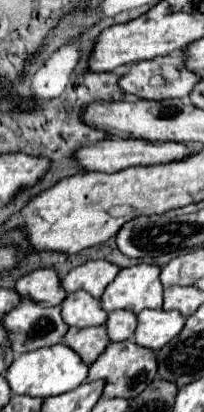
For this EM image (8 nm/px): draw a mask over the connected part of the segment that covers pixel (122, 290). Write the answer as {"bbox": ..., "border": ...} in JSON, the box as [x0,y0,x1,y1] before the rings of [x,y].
{"bbox":[101,264,163,312],"border":[[[137,264],[121,268],[115,280],[105,288],[101,306],[105,312],[129,310],[141,312],[145,308],[117,308],[117,306],[155,306],[163,304],[163,286],[159,282],[159,268],[153,264]]]}

